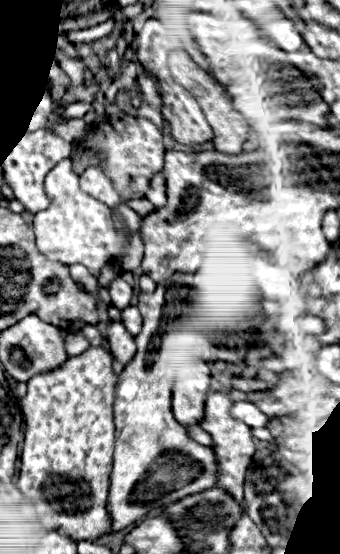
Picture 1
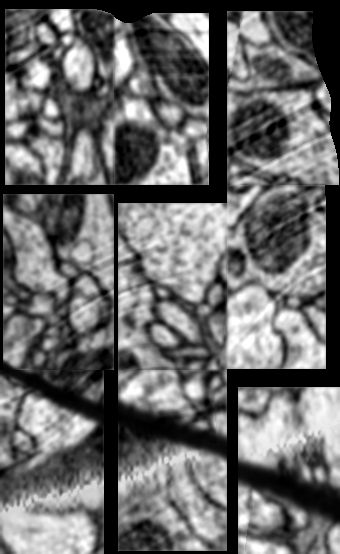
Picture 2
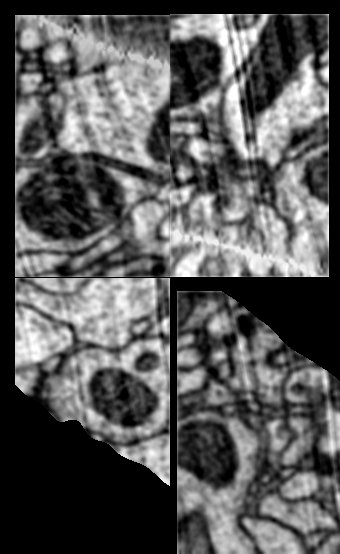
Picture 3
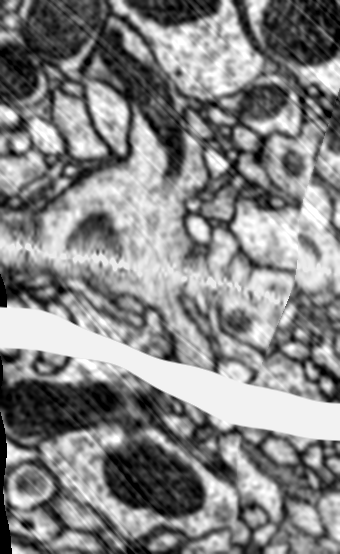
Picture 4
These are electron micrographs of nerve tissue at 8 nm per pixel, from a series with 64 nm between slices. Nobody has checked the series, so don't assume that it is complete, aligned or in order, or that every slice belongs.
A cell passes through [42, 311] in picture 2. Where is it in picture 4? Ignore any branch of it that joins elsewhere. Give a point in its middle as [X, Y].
[45, 138]

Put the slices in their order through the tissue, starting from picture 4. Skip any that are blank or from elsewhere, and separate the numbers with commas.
4, 3, 1, 2

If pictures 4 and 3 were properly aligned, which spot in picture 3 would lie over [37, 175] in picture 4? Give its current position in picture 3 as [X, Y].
[289, 451]

